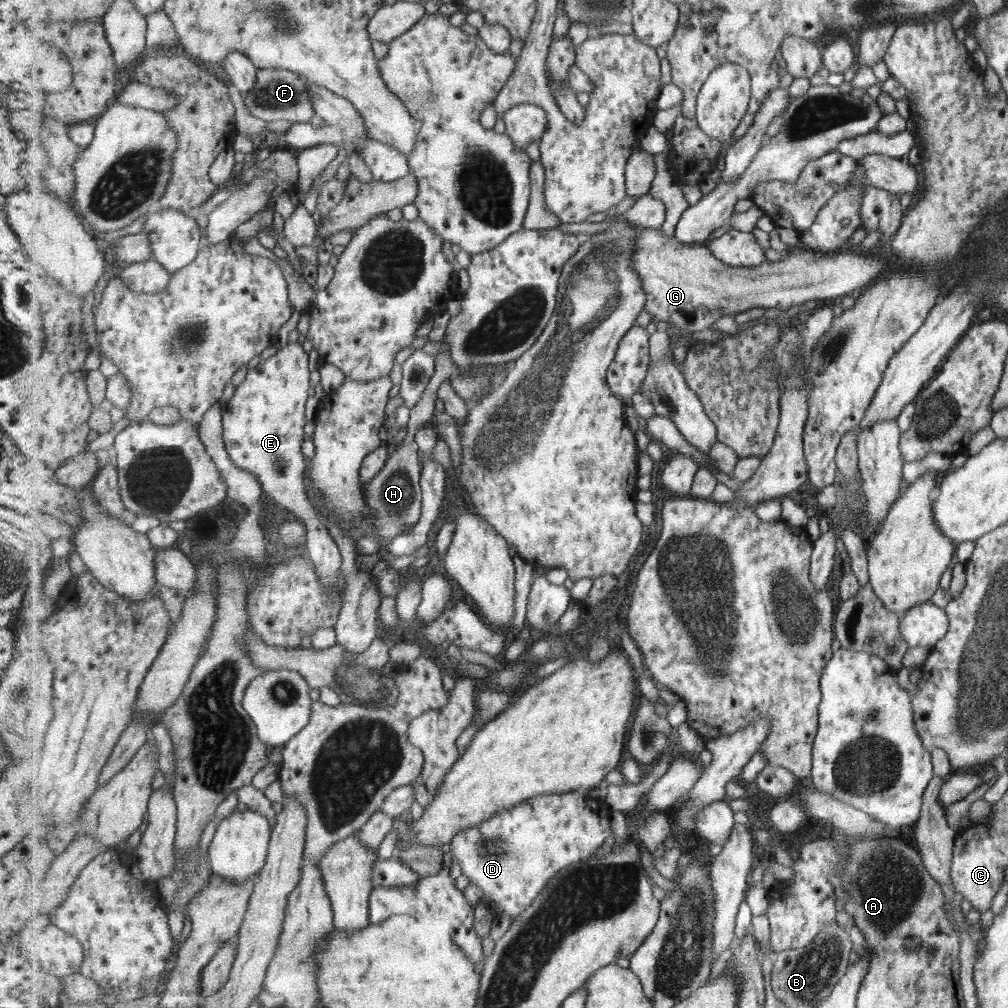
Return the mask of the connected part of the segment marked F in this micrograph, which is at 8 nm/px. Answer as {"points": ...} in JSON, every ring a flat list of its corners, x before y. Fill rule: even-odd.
{"points":[[259,68,255,88,244,96,244,101,253,116,267,122,309,122,316,114,306,79,300,73,285,68]]}

